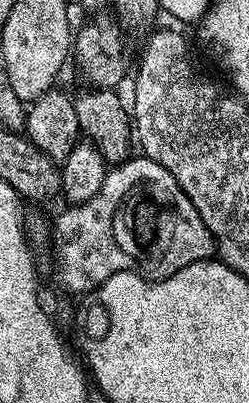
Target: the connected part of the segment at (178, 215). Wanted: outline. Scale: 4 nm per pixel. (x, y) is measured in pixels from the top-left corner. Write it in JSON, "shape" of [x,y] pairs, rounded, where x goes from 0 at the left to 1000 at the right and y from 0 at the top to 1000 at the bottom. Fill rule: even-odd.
{"shape":[[[570,385],[434,417],[406,474],[325,509],[285,509],[213,548],[201,615],[221,615],[221,658],[237,665],[237,697],[285,727],[329,732],[394,717],[438,682],[558,677],[594,692],[675,687],[727,663],[759,663],[783,648],[823,648],[867,635],[863,593],[823,563],[791,514],[727,474],[711,444],[663,424],[639,404]]]}

